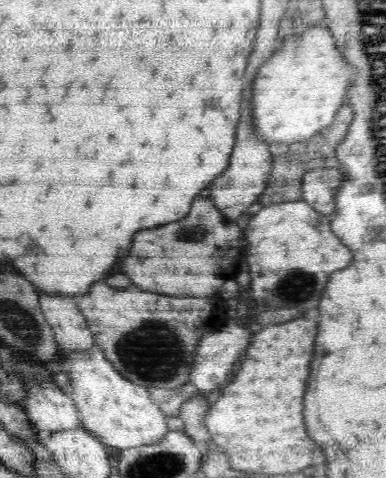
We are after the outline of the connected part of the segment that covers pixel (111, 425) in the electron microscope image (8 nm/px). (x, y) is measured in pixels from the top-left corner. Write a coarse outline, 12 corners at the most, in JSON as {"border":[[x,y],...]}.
{"border":[[99,346],[64,356],[81,427],[120,450],[167,417]]}

